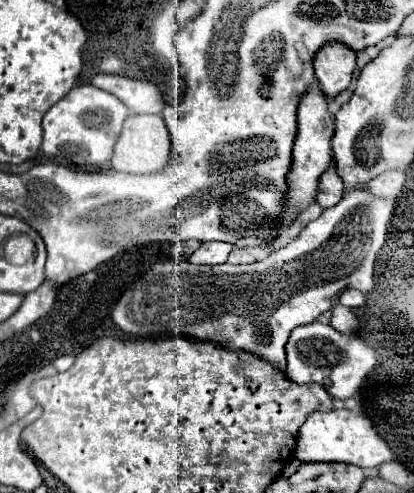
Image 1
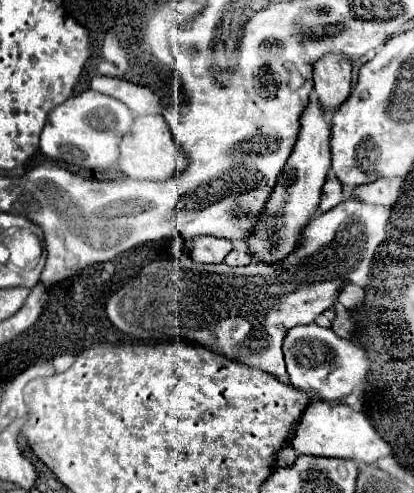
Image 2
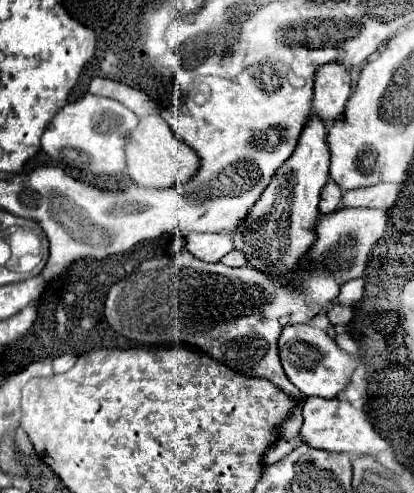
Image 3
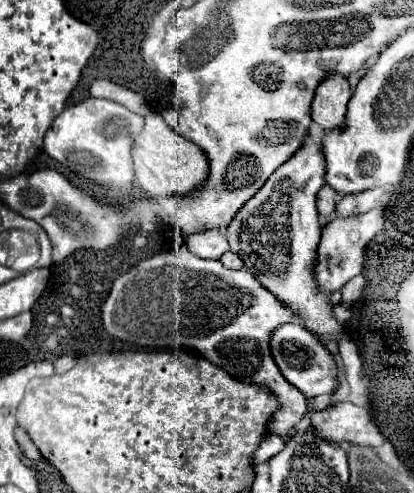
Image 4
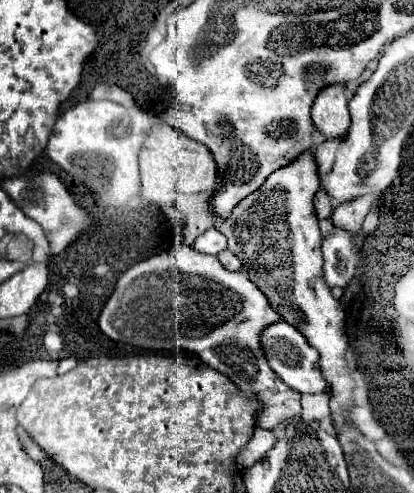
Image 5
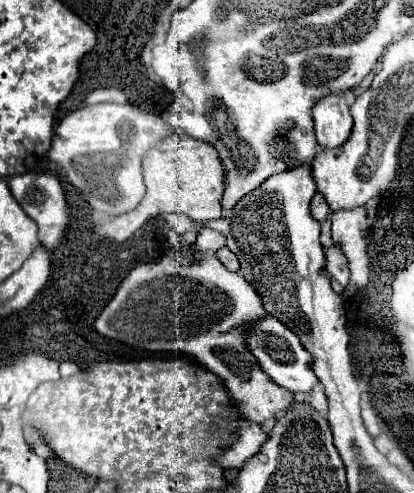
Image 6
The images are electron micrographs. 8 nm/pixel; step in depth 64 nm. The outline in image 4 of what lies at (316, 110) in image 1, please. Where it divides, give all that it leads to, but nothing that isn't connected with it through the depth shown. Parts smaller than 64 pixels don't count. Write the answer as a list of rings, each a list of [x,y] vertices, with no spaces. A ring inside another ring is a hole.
[[[308,134],[292,160],[284,162],[284,166],[280,166],[258,194],[236,214],[226,228],[226,238],[230,250],[238,252],[244,260],[244,266],[298,314],[298,322],[334,348],[342,324],[334,320],[328,296],[316,292],[314,282],[314,260],[322,232],[316,210],[316,194],[324,186],[324,154],[320,148],[322,144],[314,142]]]

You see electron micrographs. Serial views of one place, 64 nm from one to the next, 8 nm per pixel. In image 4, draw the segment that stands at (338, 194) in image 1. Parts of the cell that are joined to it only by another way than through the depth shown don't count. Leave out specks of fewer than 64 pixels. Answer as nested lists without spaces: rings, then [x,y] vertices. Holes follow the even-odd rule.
[[[322,186],[320,188],[320,192],[318,192],[318,212],[320,212],[320,216],[332,216],[334,214],[334,210],[336,210],[336,198],[338,198],[338,194],[334,194],[332,192],[332,188],[328,188],[328,186]]]

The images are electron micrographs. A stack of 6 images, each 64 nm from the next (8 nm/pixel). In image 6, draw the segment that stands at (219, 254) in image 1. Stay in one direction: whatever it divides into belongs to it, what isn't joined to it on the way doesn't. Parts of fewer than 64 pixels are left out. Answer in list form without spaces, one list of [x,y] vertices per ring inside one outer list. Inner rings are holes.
[[[202,228],[198,232],[198,240],[194,244],[194,248],[200,250],[200,252],[216,252],[216,250],[220,250],[224,246],[226,246],[224,236],[220,232],[216,232],[216,230],[210,230],[210,228]]]

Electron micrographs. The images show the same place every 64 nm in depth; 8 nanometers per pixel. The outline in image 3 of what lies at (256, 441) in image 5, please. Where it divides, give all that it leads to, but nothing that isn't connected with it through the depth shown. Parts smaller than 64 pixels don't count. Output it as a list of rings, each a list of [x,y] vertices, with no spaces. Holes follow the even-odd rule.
[[[280,438],[266,454],[264,454],[264,464],[276,464],[280,462],[284,456],[288,456],[288,452],[292,452],[294,442],[288,442],[284,438]]]

